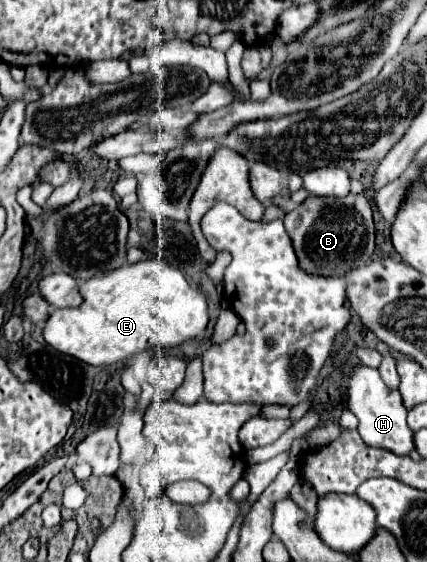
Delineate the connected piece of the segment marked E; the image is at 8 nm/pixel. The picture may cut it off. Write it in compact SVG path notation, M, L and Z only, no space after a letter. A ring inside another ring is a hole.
M144 259L136 265L124 265L104 277L88 279L80 285L84 303L78 309L52 309L44 327L44 339L60 353L72 355L88 365L104 367L126 361L152 347L178 347L200 337L208 325L208 305L202 291L190 287L178 267L162 259Z

